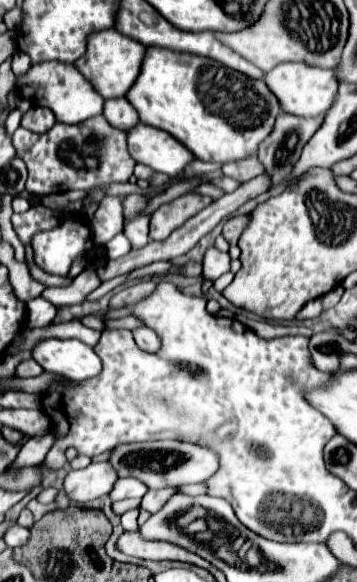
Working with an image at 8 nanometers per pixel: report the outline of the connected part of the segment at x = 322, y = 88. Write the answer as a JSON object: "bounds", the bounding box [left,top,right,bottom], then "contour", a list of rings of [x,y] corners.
{"bounds":[264,63,338,117],"contour":[[[280,63],[264,77],[270,91],[278,97],[282,109],[290,115],[298,117],[320,117],[332,109],[338,93],[338,81],[336,73],[330,69],[320,67],[308,67],[304,63]]]}

